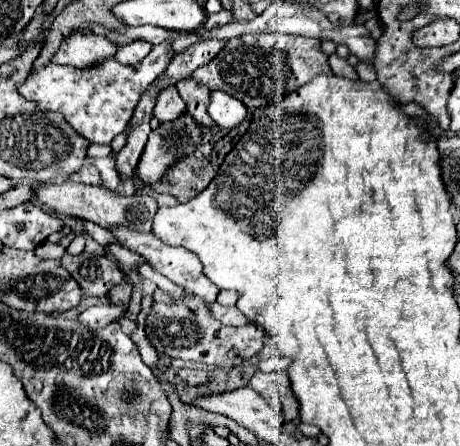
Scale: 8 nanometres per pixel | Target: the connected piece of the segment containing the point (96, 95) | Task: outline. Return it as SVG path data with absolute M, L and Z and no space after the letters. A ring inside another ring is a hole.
M164 41L154 45L148 57L134 67L120 65L112 57L90 69L76 69L48 63L38 71L30 71L26 81L18 87L18 93L28 101L36 101L38 107L44 111L62 113L66 121L90 143L110 145L110 141L126 129L134 113L134 107L140 101L142 91L166 71L168 61L172 57L174 57L172 41Z

